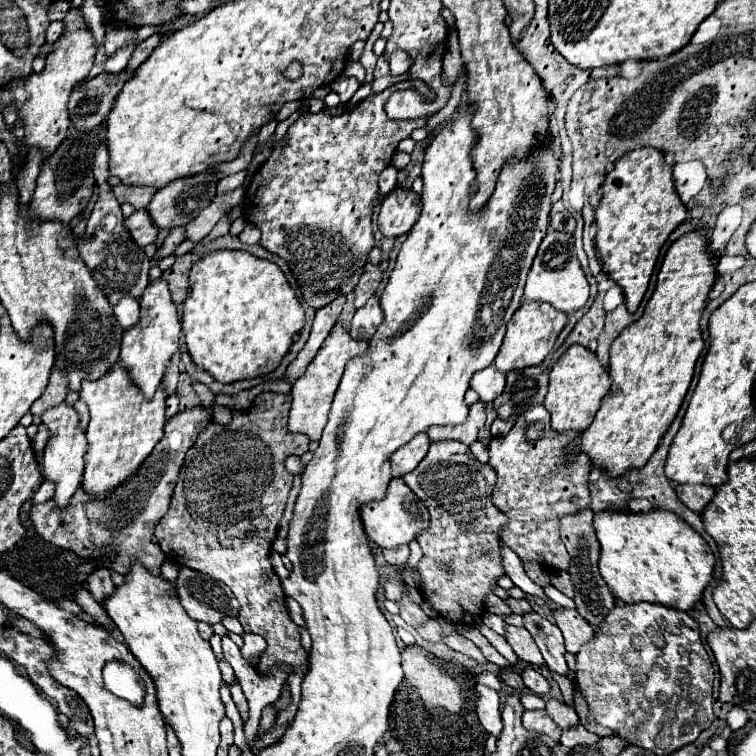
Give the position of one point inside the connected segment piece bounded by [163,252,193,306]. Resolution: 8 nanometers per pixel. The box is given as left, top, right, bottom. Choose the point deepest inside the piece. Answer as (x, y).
(176, 276)

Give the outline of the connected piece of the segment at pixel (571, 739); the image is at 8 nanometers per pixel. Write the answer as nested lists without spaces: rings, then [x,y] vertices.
[[[583,724],[565,728],[565,730],[563,730],[563,736],[561,736],[561,744],[567,746],[567,748],[585,746],[585,744],[595,744],[595,742],[599,742],[599,736],[595,736],[595,734],[591,734],[589,730],[585,730]]]

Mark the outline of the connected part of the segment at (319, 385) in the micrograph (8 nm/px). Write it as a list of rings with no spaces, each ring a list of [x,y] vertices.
[[[335,324],[333,326],[329,338],[323,342],[323,346],[317,352],[317,356],[309,362],[307,370],[303,372],[303,376],[293,384],[289,432],[307,434],[311,440],[319,440],[321,438],[323,426],[327,424],[327,412],[331,408],[331,402],[333,402],[335,390],[339,386],[339,380],[343,376],[345,364],[353,356],[359,356],[365,350],[365,346],[367,346],[367,340],[353,340],[343,324]]]

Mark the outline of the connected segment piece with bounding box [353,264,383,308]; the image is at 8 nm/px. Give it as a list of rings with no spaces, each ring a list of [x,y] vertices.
[[[367,264],[365,266],[365,272],[363,272],[357,288],[353,290],[353,296],[355,296],[353,304],[357,308],[361,308],[375,294],[375,290],[377,290],[377,286],[381,282],[381,276],[383,276],[383,272],[381,272],[379,264]]]

